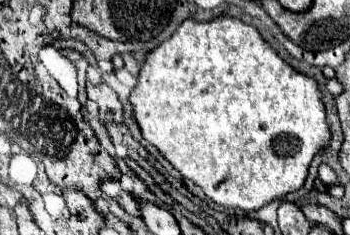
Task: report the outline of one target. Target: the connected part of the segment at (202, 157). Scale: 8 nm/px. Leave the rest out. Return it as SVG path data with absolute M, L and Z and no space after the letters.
M219 16L209 22L197 22L191 18L181 22L169 40L161 42L157 48L153 48L145 56L145 62L141 64L137 84L129 96L129 102L133 106L133 116L141 128L143 138L151 146L155 146L181 172L183 178L193 180L199 188L203 188L203 192L209 200L213 200L215 204L225 206L225 208L241 208L245 212L259 210L261 206L265 206L265 204L269 204L289 192L299 190L305 182L305 176L307 176L313 156L317 154L317 150L321 150L329 144L329 128L325 122L325 110L323 110L321 92L317 88L317 82L305 74L295 72L287 62L283 62L275 54L275 50L259 36L255 26L249 26L249 24L241 22L239 18L231 18L231 16Z

